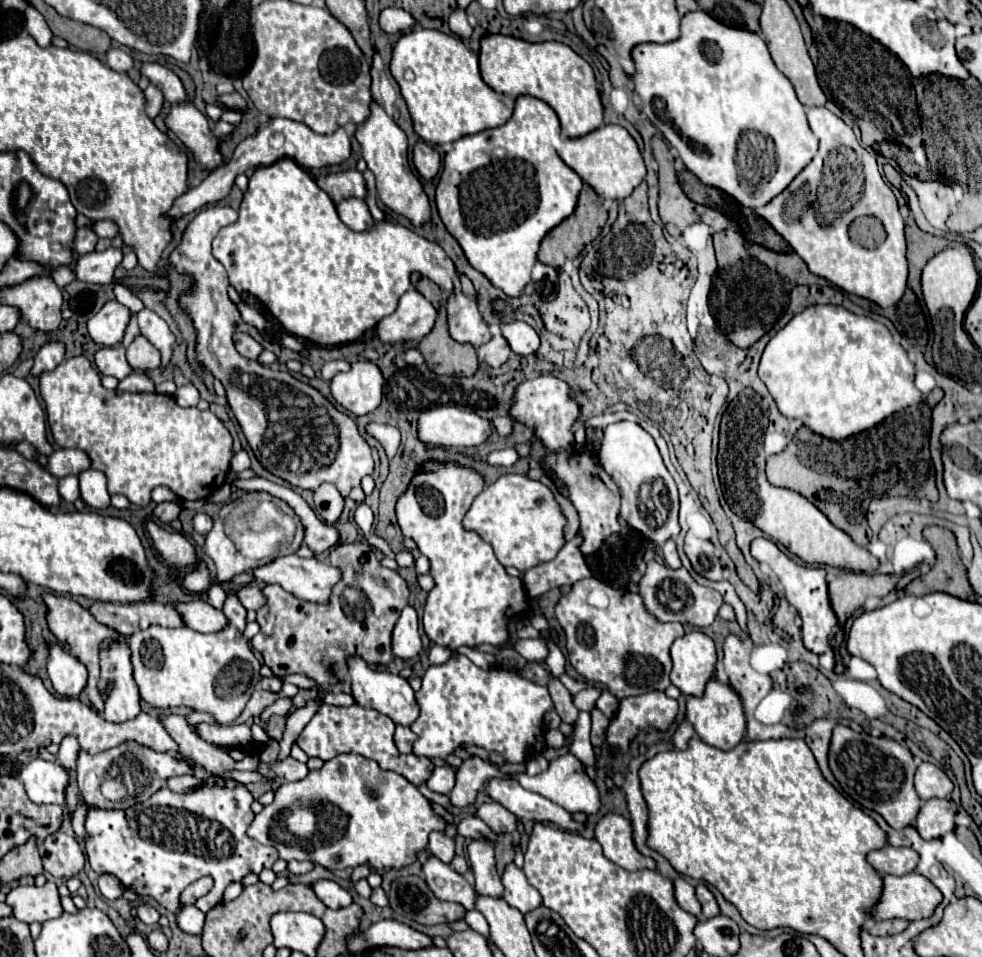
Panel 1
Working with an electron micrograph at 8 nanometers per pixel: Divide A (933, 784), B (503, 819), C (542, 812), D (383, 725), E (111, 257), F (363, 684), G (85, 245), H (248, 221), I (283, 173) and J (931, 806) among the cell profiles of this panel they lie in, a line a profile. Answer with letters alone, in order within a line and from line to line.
A
B
C
D
E
F
G
H I
J

